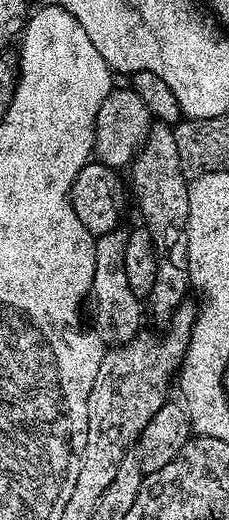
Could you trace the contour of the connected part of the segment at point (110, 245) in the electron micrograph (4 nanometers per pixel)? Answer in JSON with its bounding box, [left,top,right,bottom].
[89,228,141,344]

